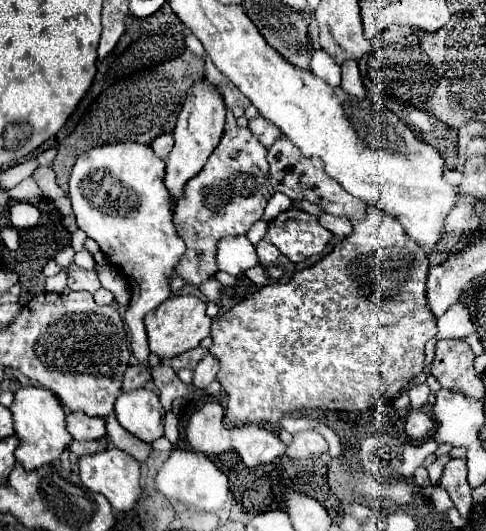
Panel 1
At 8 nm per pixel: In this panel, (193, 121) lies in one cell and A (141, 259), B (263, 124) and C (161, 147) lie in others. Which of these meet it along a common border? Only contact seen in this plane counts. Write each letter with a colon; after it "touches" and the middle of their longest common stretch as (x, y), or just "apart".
A: touches (165, 185)
B: apart
C: touches (172, 146)

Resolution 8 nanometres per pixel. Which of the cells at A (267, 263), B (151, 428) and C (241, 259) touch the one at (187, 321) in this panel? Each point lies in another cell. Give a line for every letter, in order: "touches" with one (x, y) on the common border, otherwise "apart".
A: apart
B: apart
C: apart

